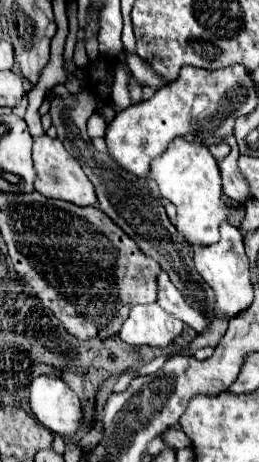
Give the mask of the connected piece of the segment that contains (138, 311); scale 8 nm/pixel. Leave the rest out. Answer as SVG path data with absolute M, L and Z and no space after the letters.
M157 302L133 306L129 320L123 324L121 338L129 346L165 348L183 332L183 322L169 316Z

